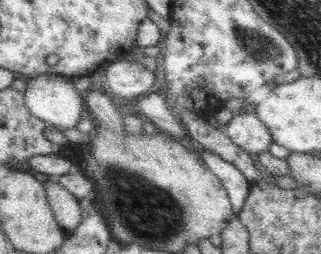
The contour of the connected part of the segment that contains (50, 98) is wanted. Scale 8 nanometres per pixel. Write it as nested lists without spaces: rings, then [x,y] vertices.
[[[38,75],[28,78],[25,100],[30,111],[54,126],[72,129],[86,110],[84,97],[76,91],[72,76]]]

